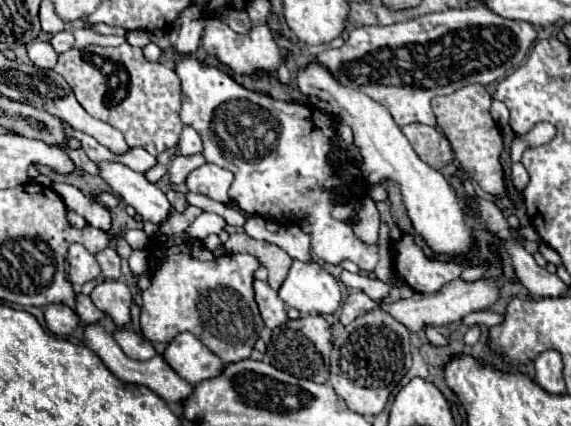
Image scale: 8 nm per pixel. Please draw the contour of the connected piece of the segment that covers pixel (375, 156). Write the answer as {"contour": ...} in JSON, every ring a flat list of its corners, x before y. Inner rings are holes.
{"contour":[[310,62,308,66,296,68,296,86,304,96,316,96,332,106,332,116,340,124,348,124,354,132,354,144,358,146,362,154,362,172,364,178,376,184,378,180,390,178,400,184,402,198,408,210,408,216,412,220,414,230,426,240,426,244,440,256,454,256,454,258,470,258,472,254,472,236,470,228,464,224,462,208,456,200,454,190,450,188,444,174,430,168,426,162,418,158,418,154,412,150,410,142,402,134,400,126,394,122,390,112,368,98,366,94,360,94,360,90,348,90,348,86,340,86,328,70,324,70,324,64]]}

